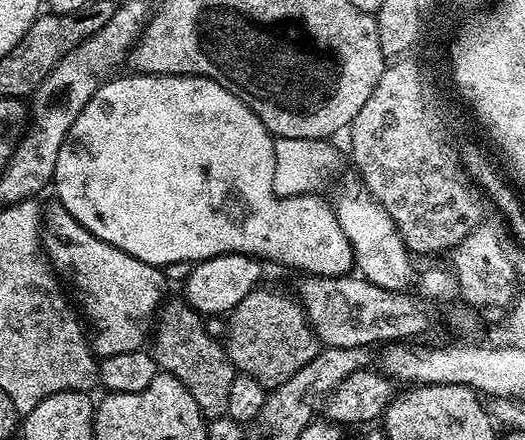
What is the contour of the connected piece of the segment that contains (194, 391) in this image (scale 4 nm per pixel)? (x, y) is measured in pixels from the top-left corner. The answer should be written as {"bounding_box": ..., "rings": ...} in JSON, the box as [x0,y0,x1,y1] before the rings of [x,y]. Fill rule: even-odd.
{"bounding_box":[152,299,236,421],"rings":[[[167,299],[160,309],[160,319],[152,336],[152,344],[153,342],[154,361],[158,363],[159,369],[169,376],[175,376],[186,387],[188,394],[196,398],[196,406],[200,406],[207,421],[225,416],[236,369],[223,341],[208,334],[204,316],[187,304],[185,299]]]}

